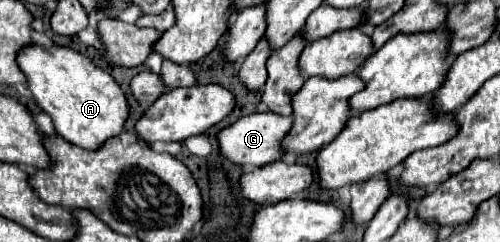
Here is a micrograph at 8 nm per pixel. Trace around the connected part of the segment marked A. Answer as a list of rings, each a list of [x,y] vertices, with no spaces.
[[[31,45],[25,47],[19,57],[17,57],[19,67],[23,69],[23,73],[27,75],[27,85],[37,101],[37,105],[49,113],[53,117],[55,129],[57,133],[67,139],[73,145],[79,145],[83,149],[99,149],[109,137],[119,137],[123,133],[123,125],[129,117],[129,103],[125,93],[121,91],[121,87],[115,83],[115,79],[99,69],[89,57],[69,49],[69,47],[51,47],[45,49],[41,45]]]

